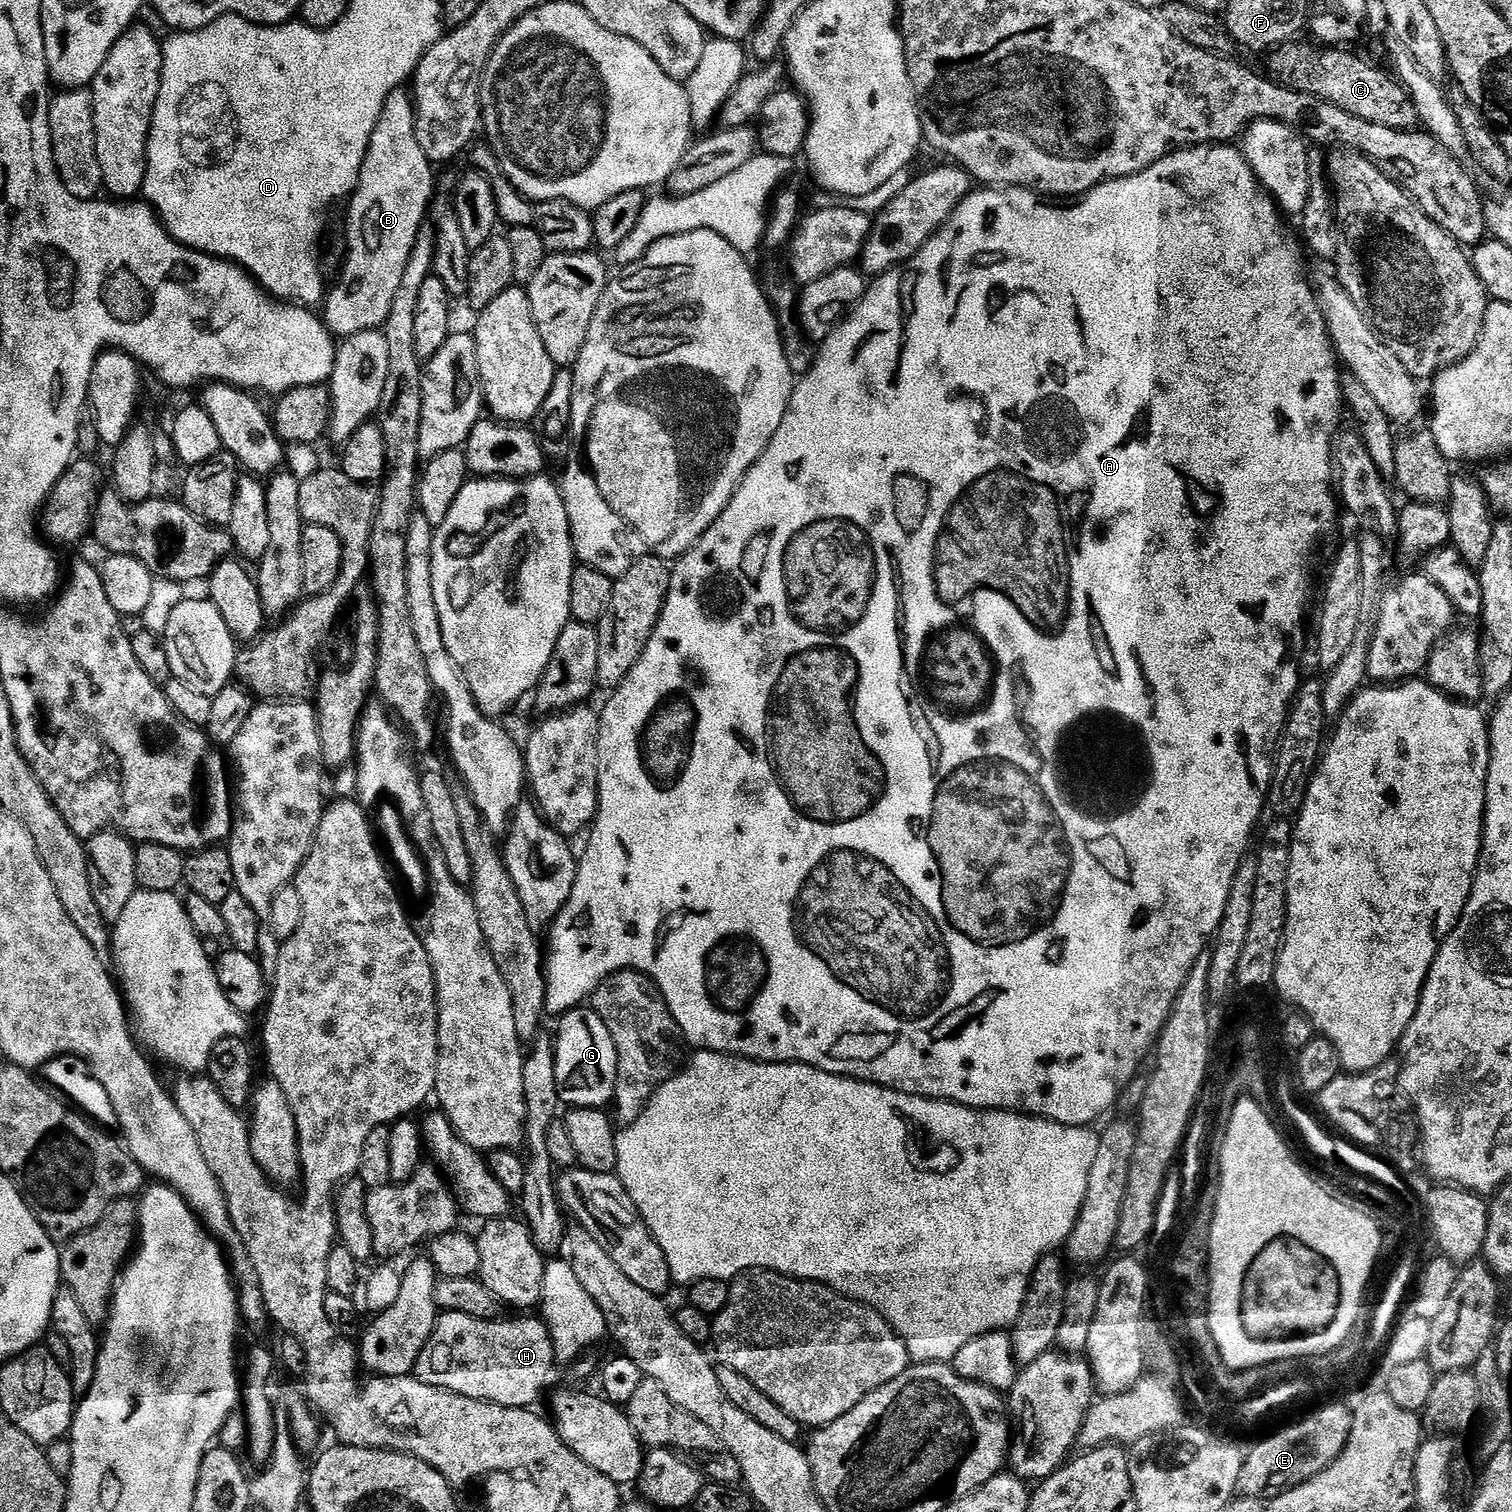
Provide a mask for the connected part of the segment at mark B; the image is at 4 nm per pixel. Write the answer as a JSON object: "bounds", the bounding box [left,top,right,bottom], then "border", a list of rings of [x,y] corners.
{"bounds":[323,87,434,338],"border":[[[407,87],[394,89],[382,106],[382,114],[374,126],[366,158],[362,162],[360,180],[348,204],[348,257],[344,260],[344,273],[336,285],[331,285],[323,305],[324,327],[336,338],[347,338],[359,332],[383,329],[388,323],[390,306],[394,306],[394,294],[398,282],[406,270],[406,262],[416,245],[416,236],[425,223],[428,203],[432,200],[432,171],[434,165],[426,158],[416,137],[416,105]]]}

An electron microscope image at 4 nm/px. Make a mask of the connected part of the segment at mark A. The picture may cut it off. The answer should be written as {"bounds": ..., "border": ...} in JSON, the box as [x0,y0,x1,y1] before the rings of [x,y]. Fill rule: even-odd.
{"bounds":[544,142,1346,1126],"border":[[[1225,142],[1225,143],[1222,143],[1222,144],[1197,144],[1197,145],[1195,145],[1195,146],[1193,146],[1193,147],[1191,147],[1191,148],[1182,148],[1182,149],[1179,149],[1179,150],[1177,150],[1177,151],[1174,151],[1174,152],[1172,152],[1172,153],[1170,153],[1170,155],[1169,155],[1169,156],[1167,156],[1167,157],[1166,157],[1166,158],[1162,158],[1162,159],[1161,159],[1161,160],[1159,160],[1159,161],[1158,161],[1158,162],[1154,162],[1154,166],[1150,166],[1150,167],[1149,167],[1149,168],[1147,168],[1147,169],[1146,169],[1146,170],[1142,170],[1142,171],[1141,171],[1141,172],[1139,172],[1139,173],[1138,173],[1138,174],[1134,174],[1134,175],[1133,175],[1133,176],[1127,176],[1127,177],[1126,177],[1126,178],[1118,178],[1118,179],[1117,179],[1117,180],[1107,180],[1107,182],[1105,182],[1105,183],[1104,183],[1104,184],[1099,184],[1099,185],[1098,185],[1098,186],[1094,186],[1094,187],[1093,187],[1093,188],[1091,188],[1091,189],[1090,189],[1090,191],[1088,191],[1088,192],[1085,192],[1085,193],[1084,193],[1084,195],[1083,195],[1083,196],[1081,196],[1081,197],[1079,197],[1079,198],[1076,198],[1076,199],[1073,199],[1073,200],[1072,200],[1072,201],[1071,201],[1071,202],[1053,202],[1053,201],[1052,201],[1052,200],[1051,200],[1051,199],[1048,199],[1048,198],[1045,198],[1045,197],[1044,197],[1044,196],[1043,196],[1043,195],[1041,195],[1041,193],[1038,193],[1038,192],[1032,192],[1032,191],[1031,191],[1031,190],[1029,190],[1029,189],[1028,189],[1028,188],[1005,188],[1005,187],[1003,187],[1003,186],[984,186],[984,187],[981,187],[981,188],[980,188],[980,189],[979,189],[979,190],[973,190],[973,191],[971,191],[971,192],[969,192],[969,194],[968,194],[968,197],[967,197],[967,198],[965,198],[965,199],[964,199],[964,201],[962,201],[962,202],[961,202],[961,203],[960,203],[960,204],[959,204],[959,206],[958,206],[958,207],[957,207],[957,208],[956,208],[956,209],[954,209],[954,210],[953,210],[953,212],[952,212],[952,216],[951,216],[951,217],[950,217],[950,218],[949,218],[949,220],[948,220],[948,221],[947,221],[947,222],[946,222],[946,223],[945,223],[945,224],[943,224],[943,226],[942,226],[942,227],[940,227],[940,229],[939,229],[939,230],[938,230],[938,231],[936,231],[936,233],[934,233],[934,235],[933,235],[933,236],[931,236],[931,238],[930,238],[930,239],[928,239],[928,240],[927,240],[927,241],[926,241],[926,242],[925,242],[925,243],[924,243],[924,245],[922,245],[922,246],[921,246],[921,247],[920,247],[920,249],[919,249],[919,250],[918,250],[918,254],[917,254],[917,255],[916,255],[916,256],[913,256],[913,257],[912,257],[912,259],[910,259],[910,260],[908,260],[908,261],[907,261],[907,262],[906,262],[906,263],[905,263],[905,264],[901,264],[901,265],[899,265],[899,266],[897,266],[897,267],[894,267],[894,268],[890,268],[890,269],[888,269],[888,271],[887,271],[887,272],[881,272],[881,273],[879,273],[879,275],[877,275],[877,276],[876,276],[876,277],[875,277],[875,279],[873,279],[873,280],[876,280],[876,281],[874,281],[874,282],[873,282],[873,284],[872,284],[872,281],[871,281],[871,283],[869,283],[869,284],[868,284],[868,285],[867,285],[867,288],[866,288],[866,291],[865,291],[865,294],[864,294],[864,297],[863,297],[863,298],[862,298],[862,299],[860,299],[860,301],[858,301],[858,303],[857,303],[857,304],[856,304],[856,306],[855,306],[855,308],[853,308],[853,309],[852,309],[852,311],[851,311],[851,312],[849,312],[849,313],[848,313],[848,315],[847,315],[847,316],[845,316],[845,317],[844,317],[844,319],[843,319],[843,320],[841,320],[841,321],[840,321],[840,323],[839,323],[839,324],[837,324],[837,325],[836,325],[836,327],[835,327],[835,328],[833,328],[833,329],[832,329],[832,333],[831,333],[831,334],[829,334],[829,335],[828,335],[828,337],[827,337],[827,338],[826,338],[826,339],[825,339],[825,340],[824,340],[824,341],[822,341],[822,343],[821,343],[821,344],[820,344],[820,345],[819,345],[819,348],[818,348],[818,351],[817,351],[817,352],[816,352],[816,353],[815,353],[815,356],[814,356],[814,359],[813,359],[813,361],[812,361],[812,368],[811,368],[811,369],[810,369],[810,370],[809,370],[809,371],[808,371],[808,372],[807,372],[807,373],[806,373],[806,375],[804,375],[804,376],[802,376],[802,377],[799,377],[799,380],[798,380],[798,383],[797,383],[797,384],[796,384],[796,385],[795,385],[795,387],[793,387],[793,389],[792,389],[792,400],[791,400],[791,402],[789,402],[789,404],[788,404],[788,409],[787,409],[787,410],[786,410],[786,414],[785,414],[785,415],[784,415],[784,417],[783,417],[783,418],[782,418],[782,426],[778,426],[778,430],[777,430],[777,431],[776,431],[776,433],[775,433],[775,434],[774,434],[774,438],[773,438],[773,439],[772,439],[772,440],[771,440],[771,441],[770,441],[770,443],[768,443],[768,448],[767,448],[767,450],[765,450],[765,452],[764,452],[764,453],[762,453],[762,454],[761,454],[761,455],[760,455],[760,456],[759,456],[759,457],[758,457],[758,459],[757,459],[757,460],[756,460],[756,464],[755,464],[755,466],[754,466],[754,467],[752,467],[752,469],[750,469],[750,470],[749,470],[749,472],[747,472],[747,473],[746,473],[746,474],[745,474],[745,476],[744,476],[744,479],[743,479],[743,480],[741,480],[741,482],[740,482],[740,484],[739,484],[739,486],[738,486],[738,487],[736,487],[736,492],[735,492],[735,493],[734,493],[734,495],[733,495],[733,496],[732,496],[732,500],[731,500],[731,502],[729,502],[729,503],[728,503],[728,505],[727,505],[727,506],[726,506],[726,510],[722,510],[722,514],[721,514],[721,515],[720,515],[720,516],[719,516],[719,518],[717,518],[717,519],[716,519],[716,520],[715,520],[715,521],[714,521],[714,522],[713,522],[713,523],[712,523],[712,525],[710,525],[710,527],[709,527],[709,528],[707,528],[707,529],[706,529],[706,531],[704,531],[704,535],[703,535],[703,536],[701,536],[701,537],[700,537],[700,539],[699,539],[699,540],[697,540],[697,541],[696,541],[696,543],[695,543],[695,544],[693,544],[693,545],[692,545],[692,547],[691,547],[691,548],[689,548],[689,549],[688,549],[688,551],[687,551],[687,552],[685,552],[685,553],[683,553],[683,555],[681,555],[681,556],[680,556],[680,557],[679,557],[679,559],[678,559],[678,560],[680,560],[680,561],[678,561],[678,562],[677,562],[677,564],[674,564],[674,567],[673,567],[673,568],[672,568],[672,569],[671,569],[671,573],[672,573],[672,581],[671,581],[671,582],[670,582],[670,586],[669,586],[669,587],[668,587],[668,594],[667,594],[667,596],[665,596],[665,597],[664,597],[664,608],[663,608],[663,609],[662,609],[662,610],[661,610],[661,611],[660,611],[660,621],[659,621],[659,622],[658,622],[658,623],[656,623],[656,629],[655,629],[655,630],[653,630],[653,631],[652,631],[652,636],[651,636],[651,637],[650,637],[650,639],[649,639],[649,640],[648,640],[648,644],[647,644],[647,646],[645,646],[645,648],[644,648],[644,652],[643,652],[643,654],[642,654],[642,655],[640,655],[640,661],[639,661],[639,662],[638,662],[638,663],[637,663],[637,664],[635,664],[635,665],[634,665],[634,667],[633,667],[633,668],[632,668],[632,669],[631,669],[631,670],[630,670],[630,674],[629,674],[629,675],[628,675],[628,677],[626,677],[626,678],[625,678],[625,680],[624,680],[624,682],[623,682],[623,684],[621,684],[621,685],[620,685],[620,687],[619,687],[619,688],[617,688],[617,689],[615,689],[615,691],[613,691],[613,692],[612,692],[612,693],[611,693],[611,695],[609,695],[609,696],[612,696],[612,697],[610,697],[610,698],[609,698],[609,700],[608,700],[608,705],[606,705],[606,706],[605,706],[605,708],[604,708],[604,712],[603,712],[603,708],[602,708],[602,711],[601,711],[601,712],[600,712],[600,713],[599,713],[599,718],[600,718],[600,730],[599,730],[599,732],[597,732],[597,733],[596,733],[596,749],[597,749],[597,750],[598,750],[598,794],[599,794],[599,795],[600,795],[600,806],[599,806],[599,808],[597,808],[597,810],[596,810],[596,818],[595,818],[595,821],[594,821],[594,823],[593,823],[593,824],[592,824],[592,825],[591,825],[591,828],[590,828],[590,831],[589,831],[589,832],[588,832],[588,833],[587,833],[587,836],[588,836],[588,835],[589,835],[589,836],[588,836],[588,845],[586,845],[586,846],[585,846],[585,848],[584,848],[584,856],[583,856],[583,852],[582,852],[582,855],[581,855],[581,856],[580,856],[580,857],[579,857],[579,860],[578,860],[578,863],[577,863],[577,865],[576,865],[576,881],[575,881],[575,882],[574,882],[574,890],[570,890],[570,898],[569,898],[569,899],[568,899],[568,900],[567,900],[567,902],[566,902],[566,903],[565,903],[565,904],[564,904],[564,909],[562,909],[562,910],[561,910],[561,912],[559,912],[559,914],[557,914],[557,916],[556,916],[556,918],[555,918],[555,920],[553,920],[553,921],[552,921],[552,923],[551,923],[551,925],[550,925],[550,927],[549,927],[549,928],[548,928],[548,929],[547,929],[547,932],[546,932],[546,935],[548,935],[548,944],[547,944],[547,940],[546,940],[546,1002],[545,1002],[545,1003],[544,1003],[544,1007],[545,1007],[545,1009],[547,1009],[547,1011],[548,1011],[548,1012],[549,1012],[549,1013],[551,1013],[551,1012],[553,1012],[553,1014],[554,1014],[554,1016],[553,1016],[553,1017],[556,1017],[556,1018],[559,1018],[559,1017],[561,1017],[561,1016],[563,1016],[563,1015],[564,1015],[564,1013],[566,1013],[566,1012],[568,1012],[568,1011],[570,1011],[570,1009],[572,1009],[572,1008],[578,1008],[578,1007],[581,1007],[581,1005],[583,1005],[583,1004],[584,1004],[584,1003],[585,1003],[585,1001],[587,1001],[587,1000],[588,1000],[588,999],[589,999],[589,997],[591,997],[591,995],[592,995],[592,993],[593,993],[593,992],[595,992],[595,990],[596,990],[596,988],[597,988],[597,987],[598,987],[598,986],[599,986],[599,984],[600,984],[600,983],[602,983],[602,981],[603,981],[603,980],[604,980],[604,979],[605,979],[605,978],[607,978],[607,976],[610,976],[610,975],[612,975],[612,973],[613,973],[613,972],[618,972],[618,971],[621,971],[621,970],[631,970],[631,971],[633,971],[633,972],[642,972],[642,973],[644,973],[644,975],[645,975],[645,976],[647,976],[647,977],[648,977],[648,979],[649,979],[649,980],[651,980],[651,981],[652,981],[652,983],[653,983],[653,984],[655,984],[655,985],[656,985],[656,987],[657,987],[657,989],[658,989],[658,991],[659,991],[659,993],[660,993],[660,995],[661,995],[661,996],[663,996],[663,998],[664,998],[664,1003],[665,1003],[665,1004],[667,1004],[667,1006],[668,1006],[668,1009],[669,1009],[669,1010],[670,1010],[670,1011],[671,1011],[671,1012],[672,1012],[672,1017],[674,1017],[674,1018],[675,1018],[675,1019],[676,1019],[676,1024],[677,1024],[677,1026],[678,1026],[678,1027],[680,1027],[680,1030],[681,1030],[681,1033],[682,1033],[682,1036],[683,1036],[683,1039],[684,1039],[684,1040],[685,1040],[685,1041],[687,1041],[687,1043],[688,1043],[688,1040],[689,1040],[689,1042],[690,1042],[690,1043],[692,1043],[692,1044],[697,1044],[697,1045],[696,1045],[696,1046],[695,1046],[695,1047],[696,1047],[696,1048],[697,1048],[697,1049],[700,1049],[700,1050],[707,1050],[707,1051],[710,1051],[710,1052],[727,1052],[727,1053],[728,1053],[728,1055],[730,1055],[730,1056],[743,1056],[743,1057],[745,1057],[745,1058],[747,1058],[747,1059],[749,1059],[749,1060],[762,1060],[762,1061],[765,1061],[765,1062],[791,1062],[791,1063],[794,1063],[794,1064],[809,1064],[809,1065],[810,1065],[810,1067],[812,1067],[812,1068],[821,1068],[821,1070],[822,1070],[822,1071],[824,1071],[824,1072],[829,1072],[829,1073],[830,1073],[830,1074],[834,1074],[834,1075],[835,1075],[835,1076],[850,1076],[850,1077],[852,1077],[852,1079],[853,1079],[853,1080],[862,1080],[862,1081],[865,1081],[865,1082],[867,1082],[867,1083],[869,1083],[869,1084],[883,1084],[883,1085],[884,1085],[884,1087],[886,1087],[886,1088],[892,1088],[892,1089],[893,1089],[893,1090],[894,1090],[894,1091],[895,1091],[895,1092],[904,1092],[904,1093],[906,1093],[906,1094],[907,1094],[907,1096],[923,1096],[923,1097],[925,1097],[925,1098],[927,1098],[927,1099],[930,1099],[930,1100],[946,1100],[946,1101],[949,1101],[949,1102],[951,1102],[951,1103],[954,1103],[954,1104],[962,1104],[962,1105],[964,1105],[964,1107],[966,1107],[966,1108],[979,1108],[979,1109],[981,1109],[981,1110],[1023,1110],[1023,1111],[1024,1111],[1024,1112],[1025,1112],[1025,1113],[1027,1113],[1027,1115],[1029,1115],[1029,1116],[1039,1116],[1039,1117],[1041,1117],[1041,1118],[1043,1118],[1043,1119],[1045,1119],[1045,1120],[1053,1120],[1053,1121],[1054,1121],[1054,1122],[1058,1122],[1058,1123],[1059,1123],[1059,1124],[1079,1124],[1079,1125],[1081,1125],[1081,1126],[1088,1126],[1088,1125],[1091,1125],[1091,1124],[1092,1124],[1092,1123],[1093,1123],[1093,1122],[1092,1122],[1092,1121],[1091,1121],[1091,1120],[1096,1120],[1096,1119],[1098,1119],[1098,1118],[1099,1118],[1099,1116],[1100,1116],[1100,1115],[1102,1115],[1102,1114],[1103,1114],[1103,1112],[1104,1112],[1104,1111],[1106,1111],[1106,1110],[1107,1110],[1107,1108],[1108,1108],[1108,1110],[1109,1110],[1109,1109],[1111,1109],[1111,1108],[1112,1108],[1112,1107],[1113,1107],[1113,1105],[1115,1105],[1115,1103],[1116,1103],[1116,1099],[1117,1099],[1117,1098],[1118,1098],[1118,1096],[1119,1096],[1119,1092],[1120,1092],[1120,1091],[1121,1091],[1121,1090],[1122,1090],[1122,1089],[1123,1089],[1123,1087],[1124,1087],[1124,1086],[1126,1086],[1126,1084],[1127,1084],[1127,1083],[1128,1083],[1128,1082],[1130,1082],[1130,1080],[1131,1080],[1131,1079],[1132,1079],[1132,1078],[1133,1078],[1133,1077],[1135,1077],[1135,1076],[1136,1076],[1136,1075],[1137,1075],[1137,1074],[1138,1074],[1138,1073],[1139,1073],[1139,1072],[1140,1072],[1140,1071],[1141,1071],[1141,1068],[1140,1068],[1140,1063],[1142,1063],[1142,1062],[1143,1062],[1143,1060],[1144,1060],[1144,1055],[1146,1055],[1146,1054],[1147,1054],[1147,1052],[1148,1052],[1148,1055],[1149,1055],[1149,1053],[1151,1053],[1151,1052],[1152,1052],[1152,1051],[1153,1051],[1153,1048],[1154,1048],[1154,1045],[1155,1045],[1155,1044],[1156,1044],[1156,1043],[1157,1043],[1157,1041],[1159,1041],[1159,1039],[1160,1039],[1160,1032],[1161,1032],[1161,1031],[1162,1031],[1162,1029],[1164,1029],[1164,1024],[1165,1024],[1165,1023],[1166,1023],[1166,1021],[1168,1021],[1168,1016],[1169,1016],[1169,1015],[1170,1015],[1170,1014],[1171,1014],[1171,1013],[1172,1013],[1172,1007],[1173,1007],[1173,1006],[1174,1006],[1174,1002],[1175,1002],[1175,1001],[1176,1001],[1176,999],[1177,999],[1177,998],[1178,998],[1178,994],[1179,994],[1179,993],[1180,993],[1180,990],[1181,990],[1181,988],[1182,988],[1182,986],[1183,986],[1183,985],[1184,985],[1184,982],[1185,982],[1185,980],[1186,980],[1186,978],[1187,978],[1187,977],[1188,977],[1188,974],[1189,974],[1189,972],[1190,972],[1190,970],[1191,970],[1191,969],[1192,969],[1192,966],[1193,966],[1193,964],[1194,964],[1194,962],[1195,962],[1195,961],[1196,961],[1196,960],[1197,960],[1197,959],[1198,959],[1198,957],[1200,957],[1200,956],[1202,956],[1202,955],[1205,955],[1205,952],[1206,952],[1206,949],[1207,949],[1207,948],[1208,948],[1208,947],[1209,947],[1209,944],[1210,944],[1210,941],[1211,941],[1211,940],[1212,940],[1212,939],[1213,939],[1213,937],[1215,937],[1215,934],[1216,934],[1216,931],[1217,931],[1217,930],[1218,930],[1218,926],[1219,926],[1219,925],[1220,925],[1220,923],[1221,923],[1221,922],[1222,922],[1222,914],[1223,914],[1223,913],[1224,913],[1224,911],[1225,911],[1225,910],[1226,910],[1226,898],[1230,898],[1230,882],[1234,882],[1234,874],[1238,874],[1238,866],[1239,866],[1239,865],[1240,865],[1240,863],[1242,863],[1242,861],[1243,861],[1243,860],[1245,860],[1245,858],[1246,858],[1246,853],[1247,853],[1247,852],[1244,852],[1244,851],[1246,851],[1246,850],[1247,850],[1247,848],[1248,848],[1248,843],[1250,843],[1250,842],[1251,842],[1251,840],[1252,840],[1252,831],[1254,831],[1254,830],[1255,830],[1255,828],[1256,828],[1256,823],[1258,823],[1258,822],[1259,822],[1259,820],[1260,820],[1260,811],[1262,811],[1262,810],[1263,810],[1263,812],[1264,812],[1264,811],[1265,811],[1265,808],[1266,808],[1266,801],[1267,801],[1267,798],[1268,798],[1268,791],[1269,791],[1269,788],[1270,788],[1270,786],[1271,786],[1271,780],[1272,780],[1272,770],[1273,770],[1273,757],[1274,757],[1274,756],[1275,756],[1275,755],[1276,755],[1276,749],[1277,749],[1277,743],[1278,743],[1278,741],[1279,741],[1279,739],[1280,739],[1280,737],[1281,737],[1281,733],[1282,733],[1282,731],[1284,731],[1284,726],[1285,726],[1285,724],[1286,724],[1286,722],[1287,722],[1287,720],[1288,720],[1288,713],[1289,713],[1289,707],[1290,707],[1290,705],[1291,705],[1291,703],[1292,703],[1292,701],[1293,701],[1293,700],[1295,700],[1295,698],[1296,698],[1296,692],[1297,692],[1297,691],[1298,691],[1298,690],[1299,690],[1299,688],[1300,688],[1300,685],[1301,685],[1301,683],[1302,683],[1302,676],[1300,676],[1300,668],[1299,668],[1299,666],[1298,666],[1298,665],[1296,665],[1296,659],[1298,659],[1298,658],[1299,658],[1299,656],[1300,656],[1300,643],[1302,643],[1302,642],[1303,642],[1303,640],[1304,640],[1304,611],[1306,611],[1306,610],[1307,610],[1307,608],[1308,608],[1308,567],[1310,567],[1310,566],[1311,566],[1311,564],[1312,564],[1312,551],[1314,551],[1314,550],[1315,550],[1315,548],[1316,548],[1316,543],[1318,543],[1318,542],[1319,542],[1319,540],[1320,540],[1320,539],[1322,539],[1322,538],[1323,538],[1323,536],[1324,536],[1324,535],[1326,535],[1326,534],[1327,534],[1327,532],[1328,532],[1328,531],[1330,531],[1330,530],[1331,530],[1331,528],[1332,528],[1332,527],[1334,527],[1334,526],[1335,526],[1335,524],[1336,524],[1336,508],[1337,508],[1337,509],[1338,509],[1338,496],[1337,496],[1337,493],[1336,493],[1336,492],[1335,492],[1335,491],[1334,491],[1334,484],[1333,484],[1333,480],[1334,480],[1334,441],[1335,441],[1335,440],[1336,440],[1336,439],[1337,439],[1337,436],[1338,436],[1338,429],[1339,429],[1339,428],[1340,428],[1340,427],[1341,427],[1341,425],[1340,425],[1340,426],[1339,426],[1339,424],[1340,424],[1340,411],[1341,411],[1341,412],[1342,412],[1342,413],[1343,413],[1343,412],[1344,412],[1344,411],[1345,411],[1345,408],[1346,408],[1346,405],[1345,405],[1345,403],[1344,403],[1344,394],[1343,394],[1343,391],[1342,391],[1342,368],[1341,368],[1341,365],[1340,365],[1340,364],[1339,364],[1339,363],[1338,363],[1338,357],[1337,357],[1337,353],[1336,353],[1336,350],[1335,350],[1335,349],[1334,349],[1334,347],[1333,347],[1333,342],[1332,342],[1332,340],[1331,340],[1331,338],[1330,338],[1330,337],[1329,337],[1329,336],[1328,336],[1328,330],[1327,330],[1327,323],[1326,323],[1326,321],[1324,321],[1324,314],[1323,314],[1323,312],[1322,312],[1322,310],[1321,310],[1321,309],[1320,309],[1320,306],[1319,306],[1319,302],[1318,302],[1318,300],[1317,300],[1317,299],[1316,299],[1316,289],[1315,289],[1315,287],[1313,287],[1313,285],[1312,285],[1312,284],[1311,284],[1311,283],[1310,283],[1310,280],[1307,280],[1307,278],[1306,278],[1306,277],[1304,277],[1304,268],[1303,268],[1303,266],[1302,266],[1302,265],[1300,265],[1300,256],[1299,256],[1299,254],[1298,254],[1298,253],[1296,253],[1296,252],[1295,252],[1295,250],[1294,250],[1294,249],[1292,249],[1292,248],[1287,248],[1287,246],[1286,246],[1286,245],[1284,245],[1284,244],[1276,244],[1276,243],[1278,243],[1278,242],[1279,242],[1279,240],[1280,240],[1280,236],[1279,236],[1279,234],[1278,234],[1278,233],[1276,233],[1276,231],[1278,231],[1278,230],[1279,230],[1279,228],[1280,228],[1280,218],[1282,218],[1282,216],[1281,216],[1281,213],[1280,213],[1280,212],[1279,212],[1279,211],[1278,211],[1278,205],[1277,205],[1277,203],[1276,203],[1276,202],[1275,202],[1275,200],[1274,200],[1274,199],[1273,199],[1273,197],[1272,197],[1272,196],[1270,196],[1270,195],[1269,195],[1269,194],[1268,194],[1268,192],[1266,192],[1266,191],[1265,191],[1265,189],[1264,189],[1264,187],[1263,187],[1263,185],[1262,185],[1262,184],[1261,184],[1261,182],[1260,182],[1260,180],[1259,180],[1259,178],[1257,178],[1257,177],[1256,177],[1256,174],[1255,174],[1255,172],[1254,172],[1254,170],[1253,170],[1253,169],[1252,169],[1252,168],[1251,168],[1251,166],[1250,166],[1250,165],[1249,165],[1249,164],[1248,164],[1248,162],[1247,162],[1247,159],[1246,159],[1246,158],[1245,158],[1245,157],[1244,157],[1244,153],[1243,153],[1243,152],[1242,152],[1242,151],[1241,151],[1241,149],[1240,149],[1240,148],[1239,148],[1239,147],[1236,147],[1236,146],[1233,146],[1233,145],[1232,145],[1232,144],[1231,144],[1231,143],[1228,143],[1228,142]]]}

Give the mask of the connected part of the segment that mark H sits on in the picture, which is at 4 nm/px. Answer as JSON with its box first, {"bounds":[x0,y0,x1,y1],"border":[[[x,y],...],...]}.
{"bounds":[414,1313,557,1408],"border":[[[443,1313],[437,1319],[426,1346],[420,1352],[414,1373],[416,1379],[430,1386],[445,1388],[454,1394],[462,1394],[466,1398],[488,1400],[498,1406],[532,1408],[552,1376],[552,1364],[557,1363],[556,1351],[543,1319],[536,1317],[535,1320],[532,1314],[517,1316],[520,1316],[517,1320],[479,1320],[470,1318],[470,1314]]]}

